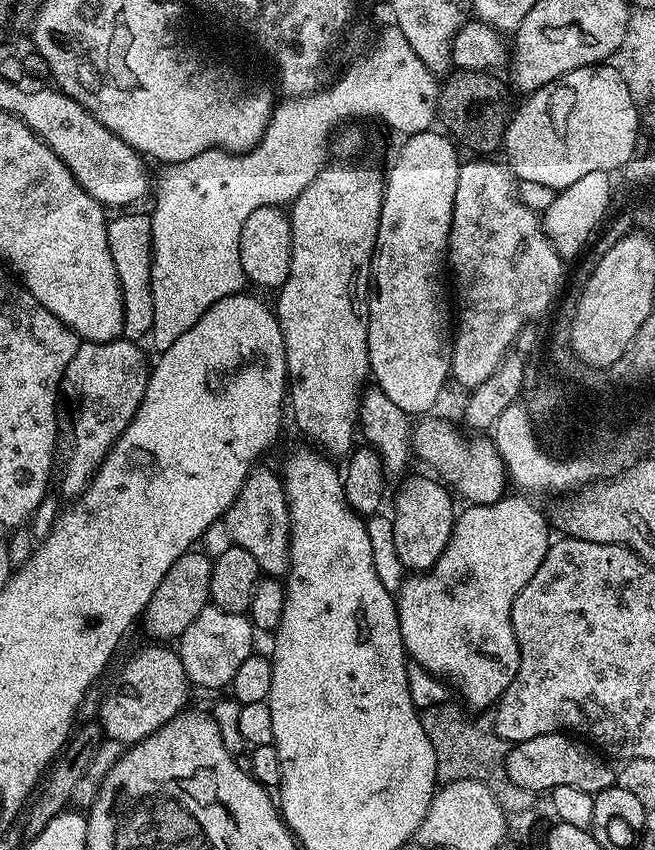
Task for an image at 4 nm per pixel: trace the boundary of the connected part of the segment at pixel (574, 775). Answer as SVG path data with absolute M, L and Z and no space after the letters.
M563 732L542 734L538 738L511 745L506 758L506 774L510 774L511 780L522 786L522 790L537 794L551 793L554 786L574 786L593 794L601 792L616 784L616 772L611 766L603 755L597 754L587 743L577 742Z

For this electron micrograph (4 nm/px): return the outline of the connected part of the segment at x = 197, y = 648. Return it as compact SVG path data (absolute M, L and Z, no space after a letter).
M209 606L186 626L178 638L180 661L186 670L189 681L200 688L224 688L232 683L234 673L246 658L254 655L252 648L254 629L247 615L239 612L227 612L215 606Z

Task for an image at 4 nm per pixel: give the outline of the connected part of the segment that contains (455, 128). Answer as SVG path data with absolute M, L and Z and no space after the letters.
M456 70L444 80L449 79L445 84L443 81L439 85L436 94L436 116L439 123L440 120L444 123L443 131L451 136L457 145L466 146L474 151L471 153L482 156L491 155L495 153L492 151L501 149L506 117L510 112L507 102L509 89L497 78L497 75L489 72Z

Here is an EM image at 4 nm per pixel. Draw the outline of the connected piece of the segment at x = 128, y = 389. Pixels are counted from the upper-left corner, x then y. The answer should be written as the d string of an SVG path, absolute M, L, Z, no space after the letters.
M118 339L106 342L94 342L89 340L81 343L80 348L70 358L70 366L64 371L63 395L68 396L72 403L72 425L68 428L68 457L64 460L64 469L59 469L60 492L67 498L75 498L82 495L92 483L92 476L100 469L100 463L106 458L106 454L118 442L118 438L130 426L134 414L144 397L144 391L148 385L148 373L150 360L144 357L141 345L134 340Z

